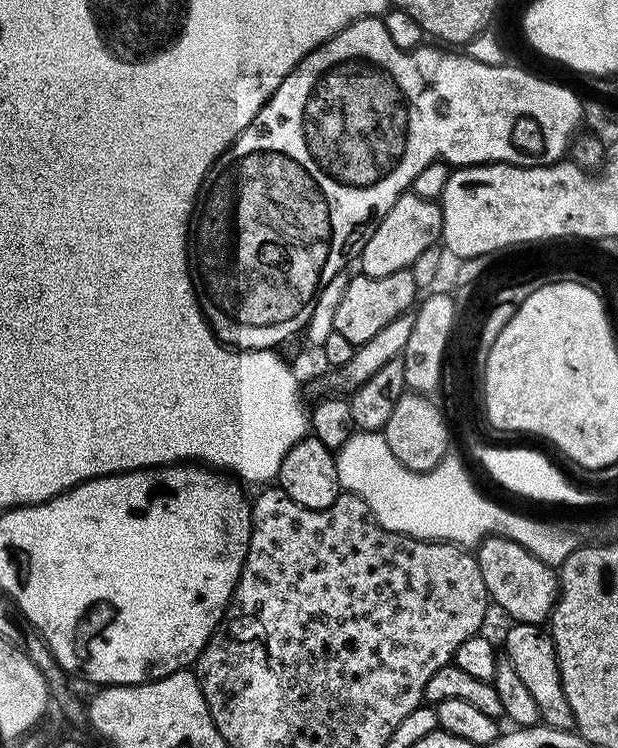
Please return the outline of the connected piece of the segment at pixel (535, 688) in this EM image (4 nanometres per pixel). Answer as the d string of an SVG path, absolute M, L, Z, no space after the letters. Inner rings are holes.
M534 624L511 625L512 629L504 636L506 659L518 670L518 678L530 690L534 702L538 702L541 721L549 728L571 729L574 724L570 702L562 688L560 667L556 661L556 647L552 644L552 637L543 627Z

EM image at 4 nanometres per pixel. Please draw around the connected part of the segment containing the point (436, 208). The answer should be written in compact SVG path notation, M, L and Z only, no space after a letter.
M412 190L397 198L394 206L371 229L364 249L358 254L359 271L370 278L386 278L386 274L411 269L422 250L433 247L441 239L442 210L435 199L416 196Z

